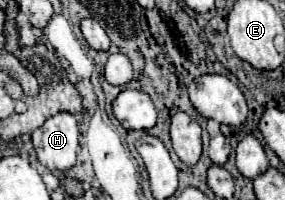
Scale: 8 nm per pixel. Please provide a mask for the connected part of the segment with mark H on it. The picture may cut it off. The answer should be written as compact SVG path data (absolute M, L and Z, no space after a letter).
M57 113L31 133L33 149L41 165L51 171L67 171L79 151L79 123L71 113Z

